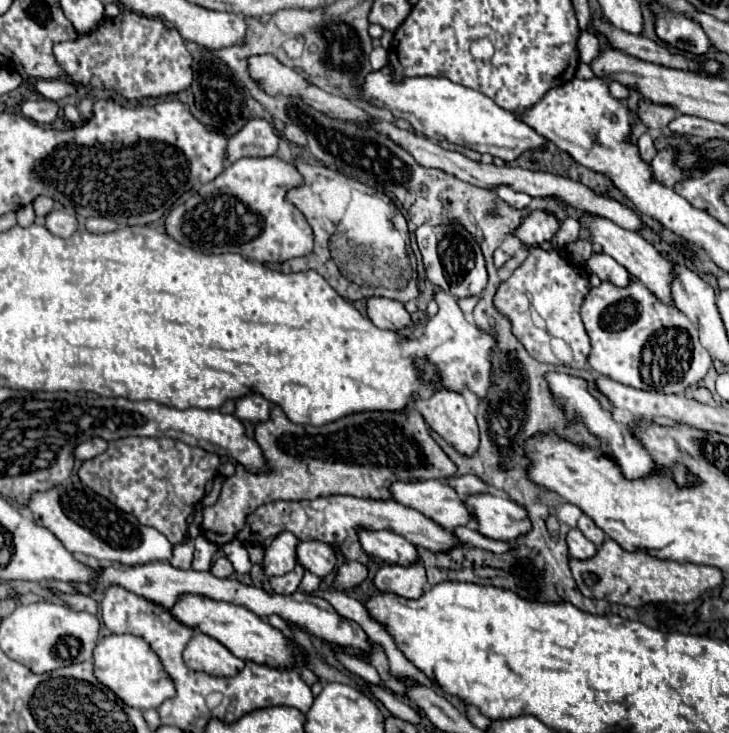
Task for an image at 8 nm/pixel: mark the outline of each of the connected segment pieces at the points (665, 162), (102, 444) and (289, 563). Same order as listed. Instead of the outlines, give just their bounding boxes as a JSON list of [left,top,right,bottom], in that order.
[[651,150,687,188],[75,438,107,460],[263,532,299,576]]

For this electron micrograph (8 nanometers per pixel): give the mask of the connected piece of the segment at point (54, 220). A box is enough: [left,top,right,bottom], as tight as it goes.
[45,210,79,238]

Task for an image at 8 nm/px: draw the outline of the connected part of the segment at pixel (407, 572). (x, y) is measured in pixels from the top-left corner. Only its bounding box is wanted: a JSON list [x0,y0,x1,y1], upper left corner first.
[375,562,427,598]

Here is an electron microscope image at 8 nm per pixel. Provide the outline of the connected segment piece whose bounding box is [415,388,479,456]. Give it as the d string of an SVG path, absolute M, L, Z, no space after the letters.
M435 388L427 400L415 396L415 408L437 434L457 448L457 452L469 456L477 450L479 428L459 392Z

